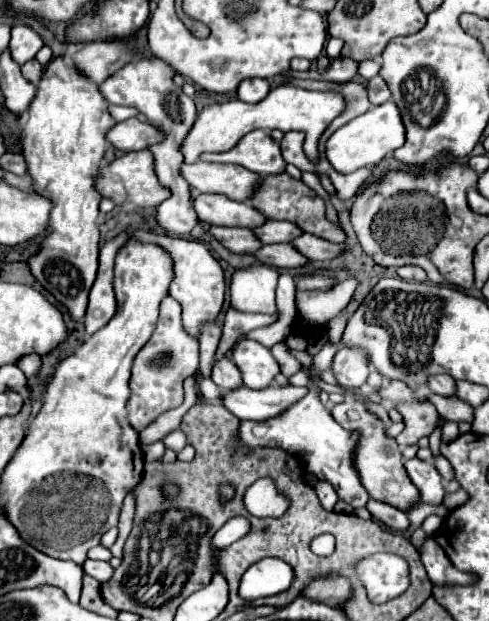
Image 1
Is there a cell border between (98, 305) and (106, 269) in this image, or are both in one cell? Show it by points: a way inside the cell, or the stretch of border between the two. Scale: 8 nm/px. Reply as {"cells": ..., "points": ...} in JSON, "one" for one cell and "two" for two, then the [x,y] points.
{"cells":"one","points":[[97,304]]}

